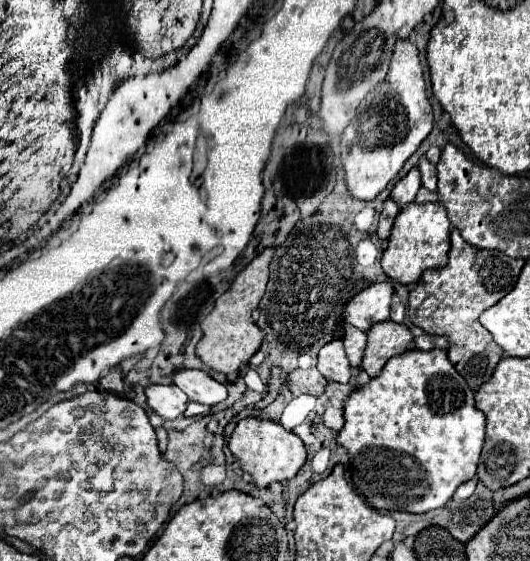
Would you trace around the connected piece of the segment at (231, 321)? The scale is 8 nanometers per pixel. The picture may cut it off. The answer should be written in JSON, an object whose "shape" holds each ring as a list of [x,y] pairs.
{"shape":[[[264,249],[252,263],[248,263],[232,281],[230,289],[216,301],[214,309],[206,319],[202,321],[202,339],[196,345],[196,355],[204,365],[208,365],[214,371],[220,371],[224,375],[236,373],[242,367],[248,365],[250,357],[258,351],[264,333],[262,329],[252,321],[252,311],[258,307],[268,281],[268,265],[272,261],[274,249]]]}

